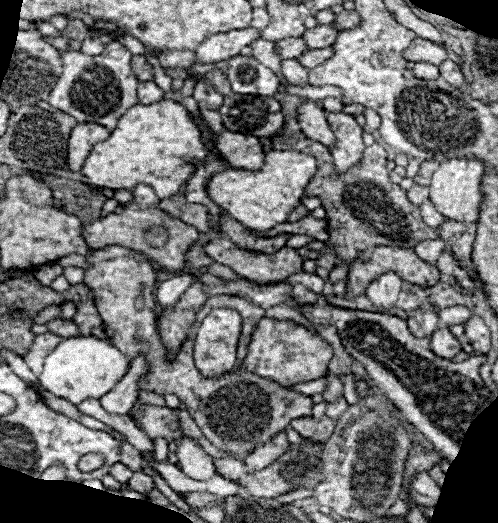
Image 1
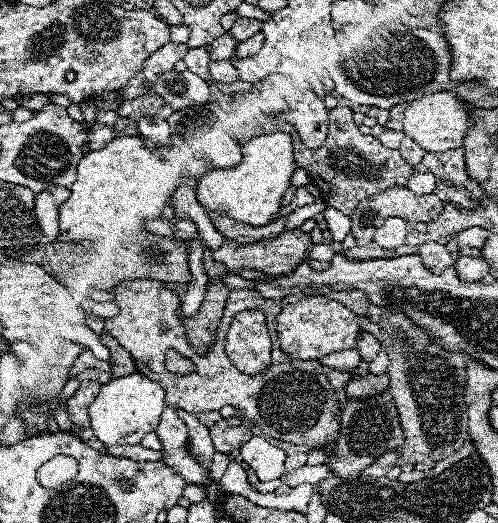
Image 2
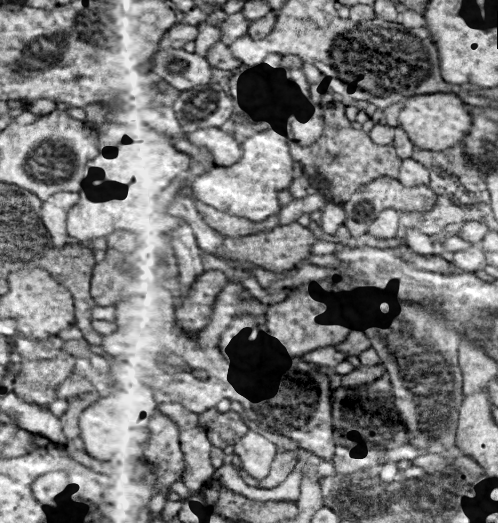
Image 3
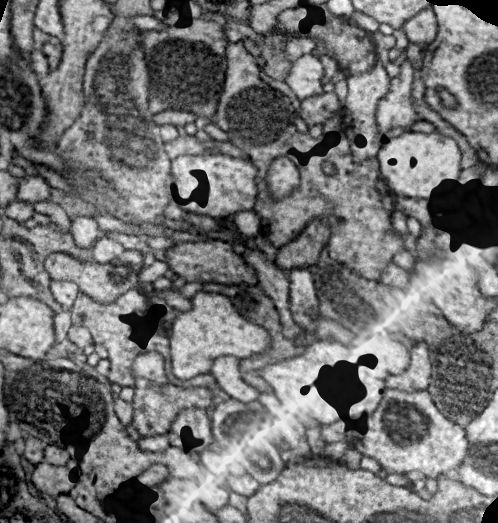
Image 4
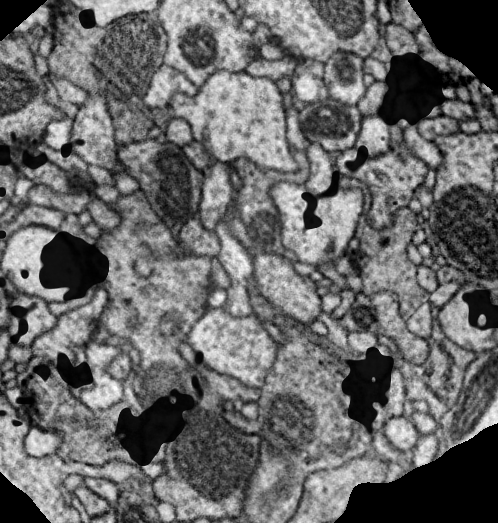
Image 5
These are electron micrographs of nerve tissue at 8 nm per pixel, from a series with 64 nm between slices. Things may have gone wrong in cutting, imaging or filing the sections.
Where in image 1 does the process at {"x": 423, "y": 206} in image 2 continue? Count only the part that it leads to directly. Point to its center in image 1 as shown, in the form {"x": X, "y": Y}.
{"x": 403, "y": 262}

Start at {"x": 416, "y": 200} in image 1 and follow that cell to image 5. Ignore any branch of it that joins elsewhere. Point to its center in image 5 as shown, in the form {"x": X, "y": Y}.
{"x": 427, "y": 280}

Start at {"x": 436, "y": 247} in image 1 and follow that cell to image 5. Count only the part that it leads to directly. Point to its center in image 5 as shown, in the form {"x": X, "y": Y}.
{"x": 419, "y": 324}

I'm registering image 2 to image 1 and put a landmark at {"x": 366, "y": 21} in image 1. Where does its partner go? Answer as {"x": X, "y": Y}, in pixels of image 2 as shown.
{"x": 279, "y": 3}

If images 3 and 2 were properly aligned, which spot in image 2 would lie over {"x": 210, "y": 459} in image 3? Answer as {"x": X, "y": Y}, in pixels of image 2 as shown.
{"x": 216, "y": 462}

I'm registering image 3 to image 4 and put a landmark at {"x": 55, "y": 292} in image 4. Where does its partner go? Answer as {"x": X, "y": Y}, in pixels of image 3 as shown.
{"x": 418, "y": 166}

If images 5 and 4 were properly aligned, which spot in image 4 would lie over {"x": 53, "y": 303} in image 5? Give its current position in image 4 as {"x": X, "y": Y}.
{"x": 394, "y": 134}

